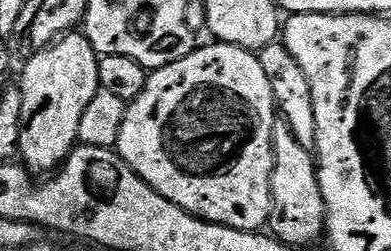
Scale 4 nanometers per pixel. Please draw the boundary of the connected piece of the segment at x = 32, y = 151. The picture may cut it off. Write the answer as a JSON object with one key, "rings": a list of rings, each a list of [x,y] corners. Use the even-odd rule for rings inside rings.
{"rings":[[[66,33],[48,47],[28,56],[24,63],[25,72],[22,73],[19,84],[23,97],[19,155],[30,172],[53,173],[65,162],[65,158],[71,154],[74,147],[78,146],[79,121],[83,121],[83,113],[87,105],[91,105],[91,97],[95,97],[95,93],[101,90],[99,56],[84,33]]]}

